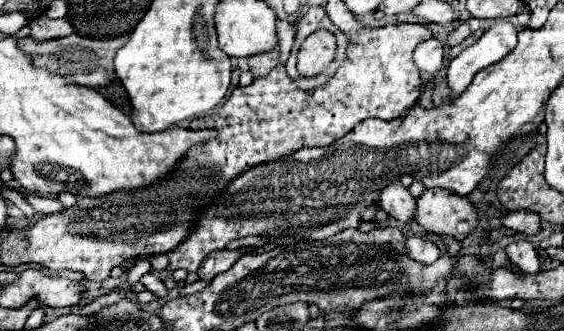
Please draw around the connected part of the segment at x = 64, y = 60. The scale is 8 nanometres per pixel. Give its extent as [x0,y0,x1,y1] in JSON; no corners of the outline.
[19,35,127,87]

